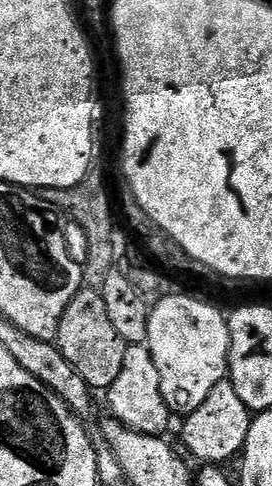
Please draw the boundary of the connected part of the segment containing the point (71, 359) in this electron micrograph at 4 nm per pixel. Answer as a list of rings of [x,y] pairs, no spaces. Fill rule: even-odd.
[[[84,287],[65,307],[65,313],[61,315],[59,326],[55,332],[53,344],[65,357],[65,363],[85,379],[85,383],[92,391],[106,391],[121,375],[121,363],[125,363],[125,351],[127,342],[117,335],[109,315],[105,312],[103,294],[98,288]]]

